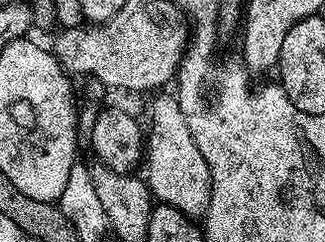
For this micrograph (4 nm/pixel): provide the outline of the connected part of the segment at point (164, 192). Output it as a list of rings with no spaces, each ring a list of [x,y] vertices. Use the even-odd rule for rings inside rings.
[[[160,92],[148,106],[148,118],[152,127],[146,130],[146,181],[157,203],[178,208],[187,218],[203,219],[212,208],[212,167],[198,152],[194,136],[186,124],[180,102],[175,93]],[[168,93],[168,94],[164,94]]]

